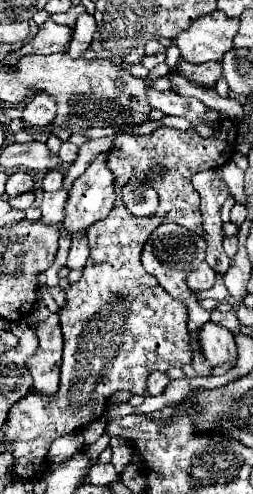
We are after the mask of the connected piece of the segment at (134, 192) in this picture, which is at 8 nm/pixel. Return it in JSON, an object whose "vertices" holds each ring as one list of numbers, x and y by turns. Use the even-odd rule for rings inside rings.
{"vertices":[[133,176,129,178,121,188,119,194,125,202,125,206,135,214,135,216,151,216,155,214,157,206,159,206,159,198,157,192,151,186,145,186,141,178]]}

